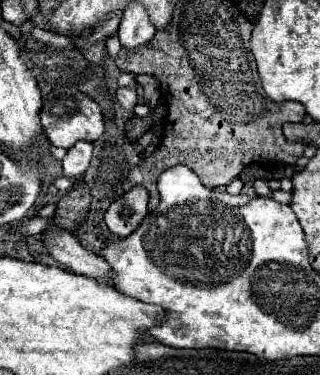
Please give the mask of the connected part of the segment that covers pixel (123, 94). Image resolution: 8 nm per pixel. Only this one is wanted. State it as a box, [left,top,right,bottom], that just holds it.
[118,87,138,111]

